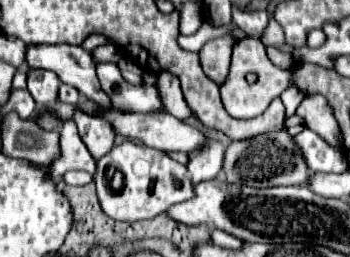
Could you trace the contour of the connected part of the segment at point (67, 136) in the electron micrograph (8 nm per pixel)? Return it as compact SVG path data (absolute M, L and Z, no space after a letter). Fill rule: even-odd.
M66 122L60 130L62 134L62 158L58 162L54 162L54 166L50 166L50 178L60 178L60 174L68 172L68 170L84 170L94 174L96 170L96 160L92 158L92 154L88 152L88 148L84 146L84 142L80 140L76 126L72 122Z

